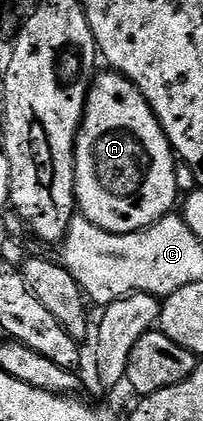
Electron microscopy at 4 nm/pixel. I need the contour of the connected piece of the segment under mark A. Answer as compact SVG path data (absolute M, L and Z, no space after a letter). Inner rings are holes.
M107 70L90 85L83 123L75 138L75 202L82 219L113 234L142 232L168 215L180 199L179 176L175 173L177 157L159 125L159 117L132 80Z

